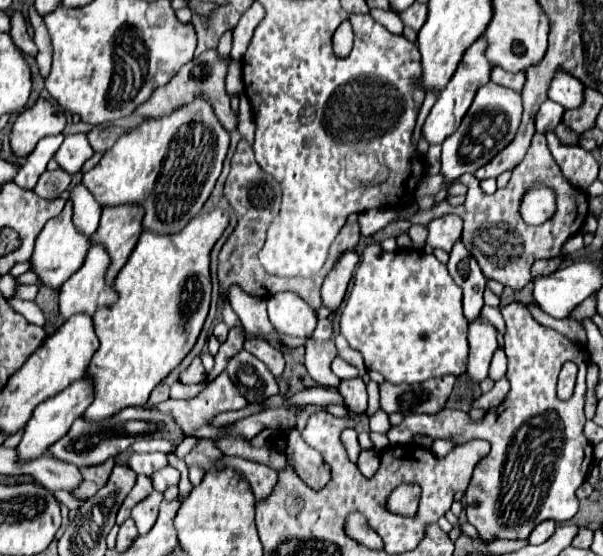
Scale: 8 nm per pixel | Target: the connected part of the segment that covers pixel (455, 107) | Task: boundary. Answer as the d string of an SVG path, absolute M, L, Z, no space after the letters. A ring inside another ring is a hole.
M482 38L476 40L476 42L466 50L466 54L464 54L464 58L462 58L462 62L460 62L456 74L454 74L452 80L448 82L448 86L438 92L438 100L436 100L436 104L432 106L432 110L430 110L430 114L428 114L426 122L424 122L424 128L422 128L422 134L424 134L424 138L426 138L430 144L442 144L442 142L460 126L460 122L462 122L464 114L468 112L468 108L470 108L470 104L472 104L474 94L478 92L478 88L490 82L490 74L492 74L494 64L488 62L486 56L484 56L486 46L488 46L486 40L482 40Z

